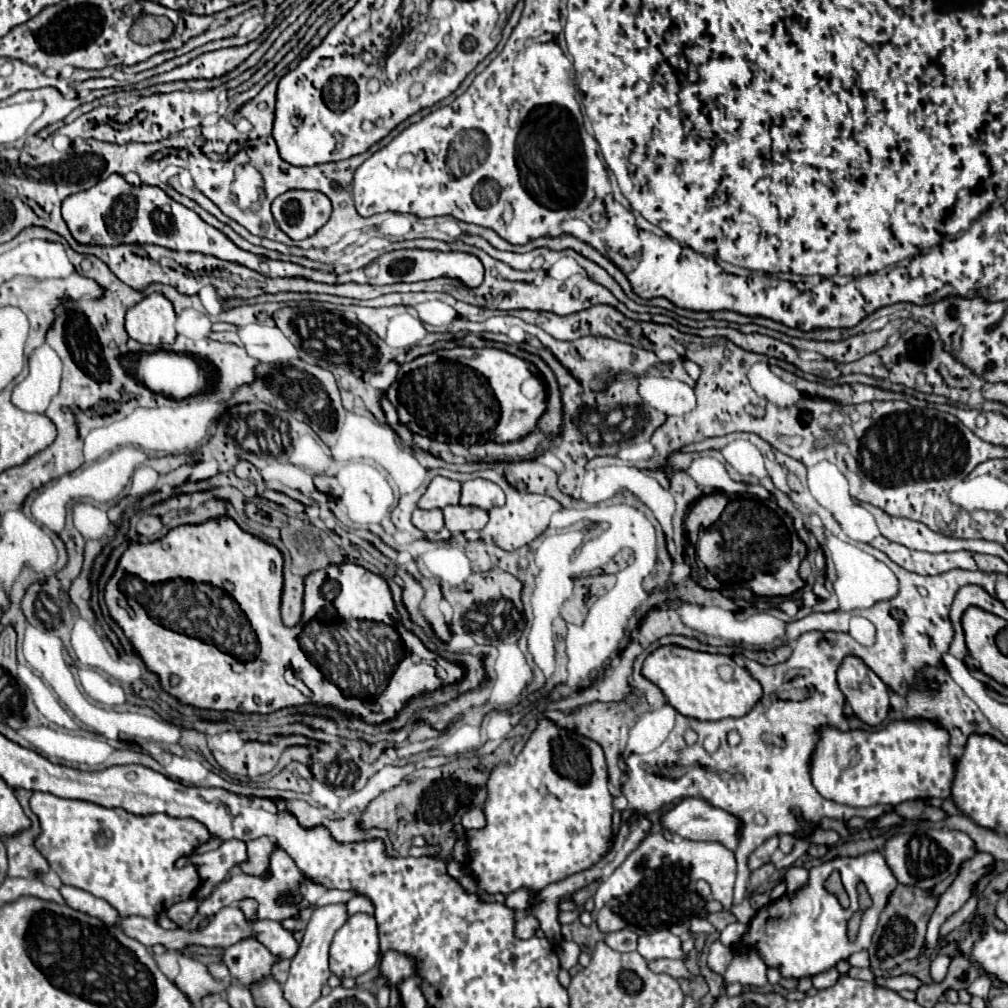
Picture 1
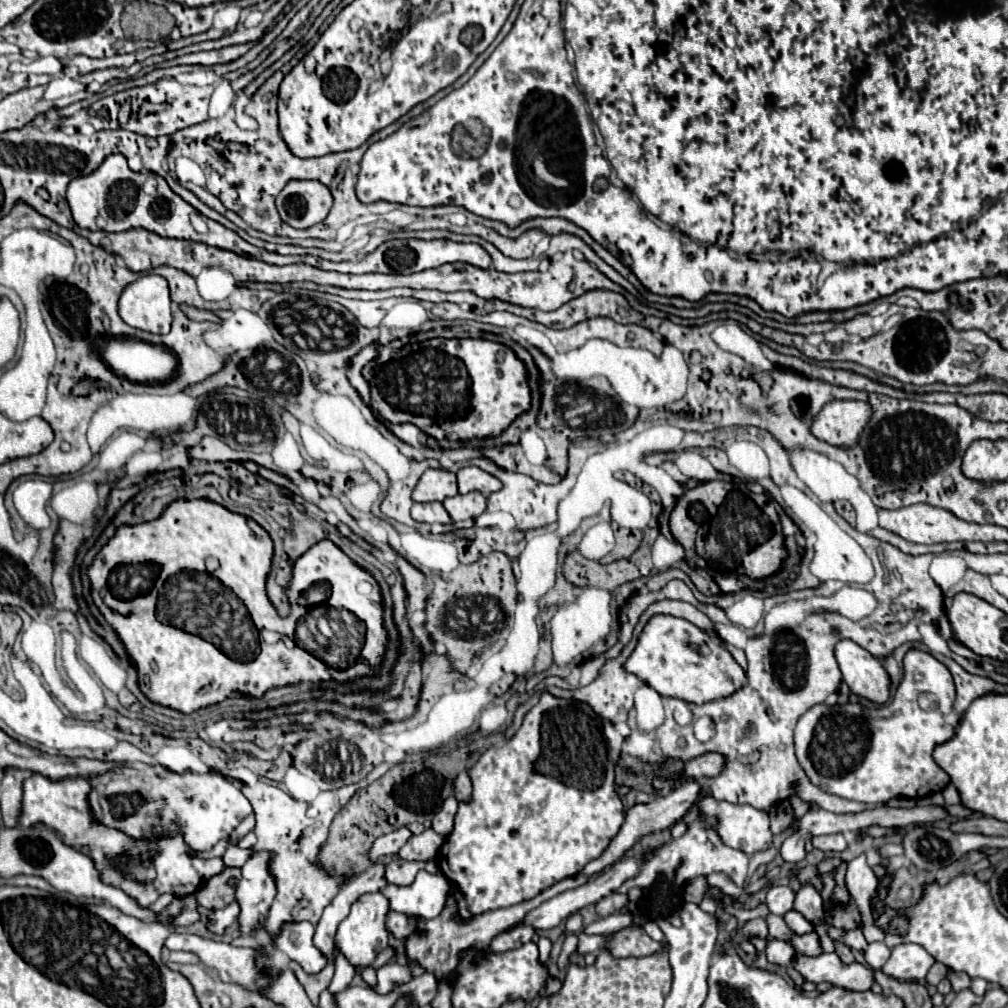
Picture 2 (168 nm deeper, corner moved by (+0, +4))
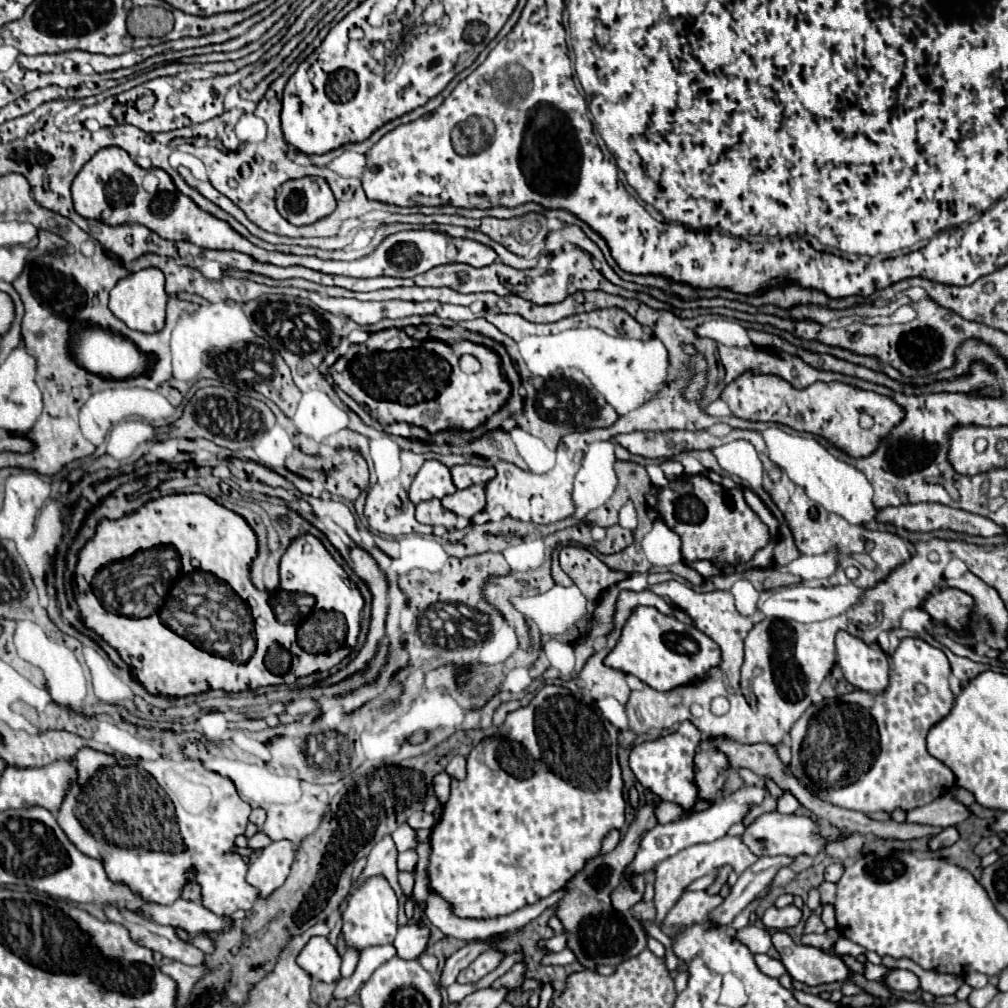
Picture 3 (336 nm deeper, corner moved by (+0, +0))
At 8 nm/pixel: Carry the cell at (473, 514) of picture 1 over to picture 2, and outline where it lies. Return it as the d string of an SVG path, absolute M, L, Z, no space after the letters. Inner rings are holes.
M480 492L456 494L444 500L444 508L448 510L454 522L462 522L468 518L478 518L486 510L486 498Z

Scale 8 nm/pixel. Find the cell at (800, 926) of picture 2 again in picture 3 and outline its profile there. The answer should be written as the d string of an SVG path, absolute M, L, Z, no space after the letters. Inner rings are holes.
M776 932L772 942L782 964L794 980L800 980L808 986L848 980L848 966L838 956L824 954L814 946L794 944L786 932Z

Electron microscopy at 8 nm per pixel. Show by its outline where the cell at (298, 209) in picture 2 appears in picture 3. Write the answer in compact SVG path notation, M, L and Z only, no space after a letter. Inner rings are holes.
M298 178L282 184L276 196L278 212L294 226L308 226L336 208L334 194L322 178Z

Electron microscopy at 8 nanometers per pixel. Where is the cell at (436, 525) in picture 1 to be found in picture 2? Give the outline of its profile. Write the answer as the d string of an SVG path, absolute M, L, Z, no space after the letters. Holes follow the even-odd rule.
M426 502L426 504L414 504L412 506L412 518L418 522L440 522L440 524L450 524L452 518L448 516L446 508L442 506L442 502Z

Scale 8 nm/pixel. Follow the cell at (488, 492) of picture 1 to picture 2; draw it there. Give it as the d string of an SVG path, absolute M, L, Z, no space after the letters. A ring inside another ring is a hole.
M464 466L458 470L458 490L460 494L468 494L472 490L482 492L484 496L490 496L492 492L500 490L502 482L494 478L492 474L476 468L476 466Z

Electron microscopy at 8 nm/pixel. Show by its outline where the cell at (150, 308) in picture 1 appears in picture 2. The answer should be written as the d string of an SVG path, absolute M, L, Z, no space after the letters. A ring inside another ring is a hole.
M146 274L130 282L118 300L120 318L132 326L152 334L168 334L172 324L170 292L166 278Z

